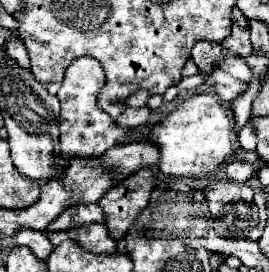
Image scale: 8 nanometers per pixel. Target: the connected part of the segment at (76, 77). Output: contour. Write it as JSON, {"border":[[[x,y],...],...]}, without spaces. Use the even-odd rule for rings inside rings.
{"border":[[[77,58],[71,62],[71,66],[65,72],[65,80],[57,92],[57,98],[61,102],[61,118],[59,118],[59,130],[61,130],[61,152],[55,154],[55,160],[73,160],[73,158],[93,158],[103,156],[109,148],[131,144],[129,140],[143,140],[145,136],[137,136],[137,130],[121,128],[107,112],[103,112],[97,104],[97,96],[105,86],[105,74],[101,64],[95,58]]]}

